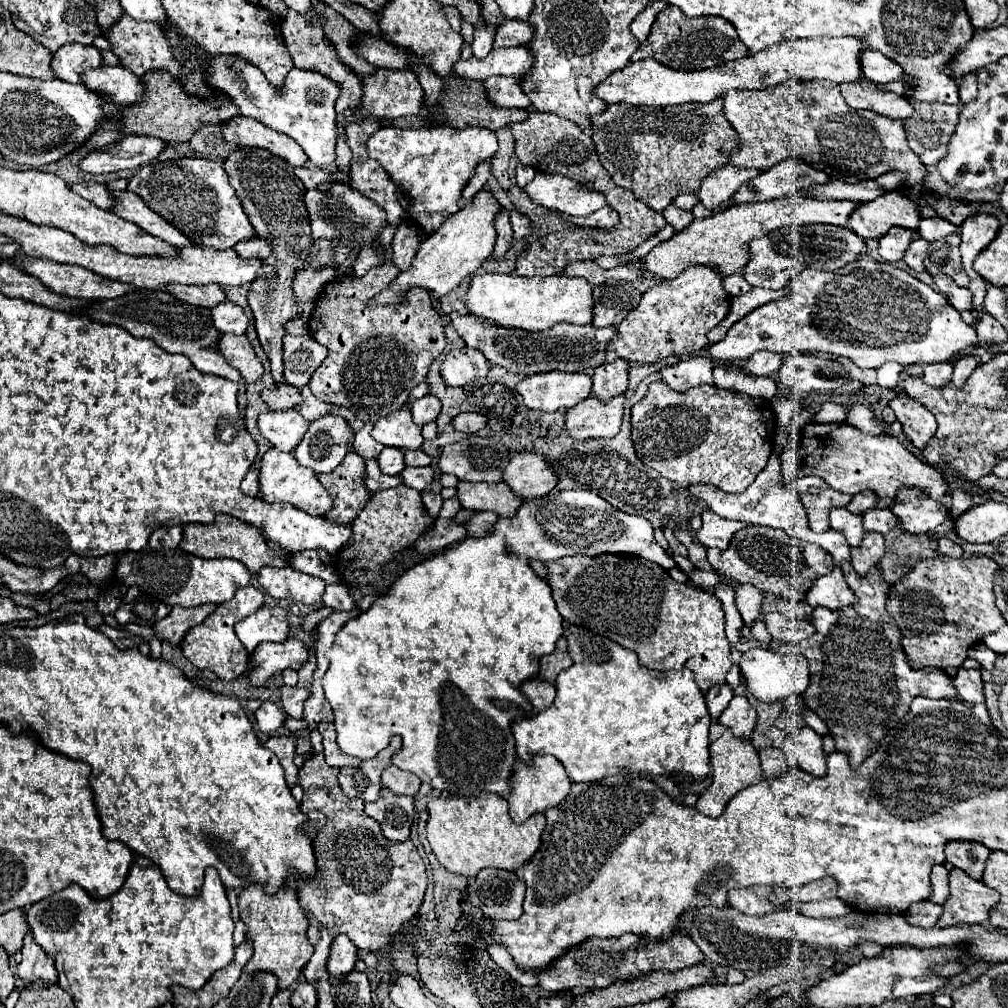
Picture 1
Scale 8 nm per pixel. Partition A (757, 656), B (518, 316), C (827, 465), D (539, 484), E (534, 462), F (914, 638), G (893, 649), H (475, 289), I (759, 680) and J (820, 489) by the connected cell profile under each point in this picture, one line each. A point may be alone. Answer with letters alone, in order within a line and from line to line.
A I
B H
C
D E
F
G
J

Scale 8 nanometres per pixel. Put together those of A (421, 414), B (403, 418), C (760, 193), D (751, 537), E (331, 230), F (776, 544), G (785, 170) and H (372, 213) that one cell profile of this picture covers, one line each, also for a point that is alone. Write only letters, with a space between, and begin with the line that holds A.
A
B
C G
D F
E H

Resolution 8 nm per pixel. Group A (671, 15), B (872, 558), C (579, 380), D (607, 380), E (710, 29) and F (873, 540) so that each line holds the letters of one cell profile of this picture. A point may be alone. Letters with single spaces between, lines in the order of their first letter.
A E
B F
C
D

